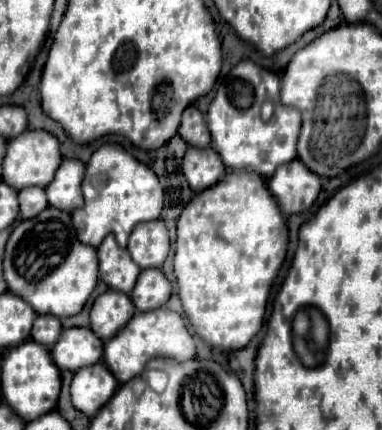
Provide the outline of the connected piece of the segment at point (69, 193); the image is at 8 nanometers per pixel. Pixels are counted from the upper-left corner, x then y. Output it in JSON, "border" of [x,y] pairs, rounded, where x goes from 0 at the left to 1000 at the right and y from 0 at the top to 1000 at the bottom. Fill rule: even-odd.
{"border":[[[165,370],[139,426],[118,440],[128,477],[175,495],[217,481],[217,444],[212,444],[217,416],[223,384],[202,370]]]}

